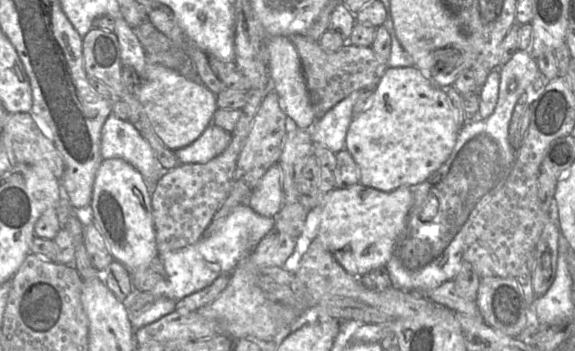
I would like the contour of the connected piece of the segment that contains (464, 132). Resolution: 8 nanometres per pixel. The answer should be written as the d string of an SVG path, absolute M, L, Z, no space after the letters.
M518 50L506 64L488 75L485 84L477 92L480 99L479 118L462 126L445 163L425 181L411 186L413 205L386 265L392 287L425 293L453 280L459 273L463 262L464 241L474 218L505 184L515 164L517 151L509 142L509 125L515 106L527 87L541 75L537 60L528 50Z

